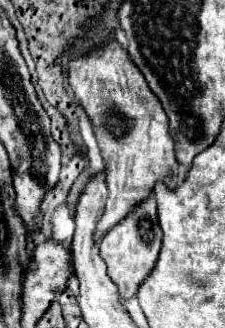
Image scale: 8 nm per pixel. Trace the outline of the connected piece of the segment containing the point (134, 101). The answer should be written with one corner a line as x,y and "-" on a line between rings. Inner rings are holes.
111,42
99,52
93,52
85,58
71,60
69,84
75,92
75,98
85,108
87,116
93,122
95,138
99,142
107,170
109,198
107,198
105,214
101,216
93,232
93,240
99,242
105,232
109,232
115,224
127,218
127,214
137,204
145,202
151,196
153,186
157,182
163,182
169,190
173,190
179,180
179,164
175,160
173,138
169,136
167,114
163,112
157,96
147,86
145,76
141,76
141,72
131,62
131,58
123,52
119,42
-
111,106
115,106
125,118
127,132
123,132
121,136
105,126
105,118

